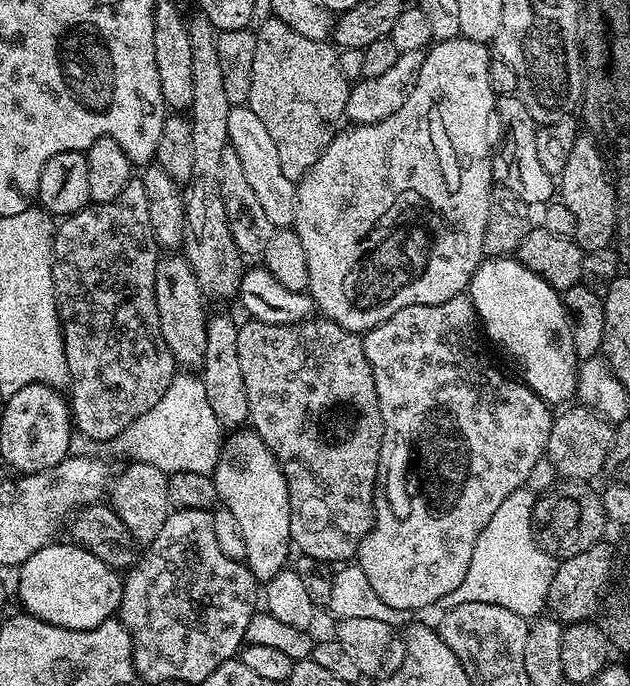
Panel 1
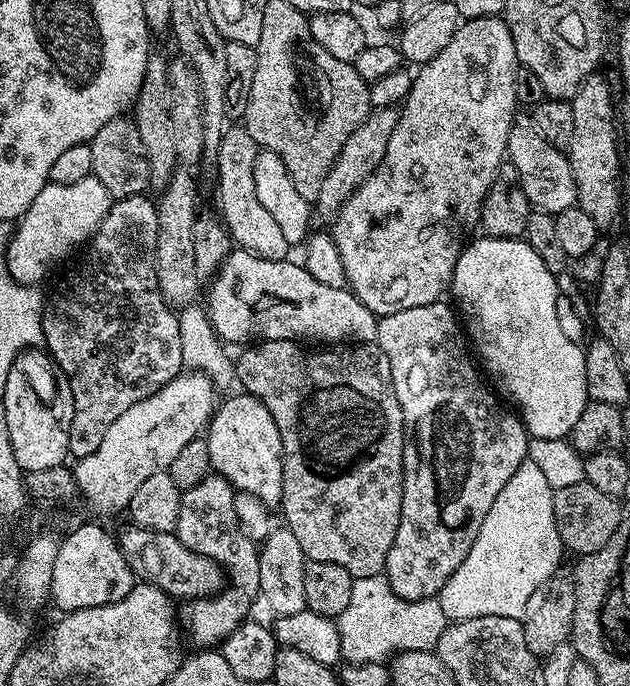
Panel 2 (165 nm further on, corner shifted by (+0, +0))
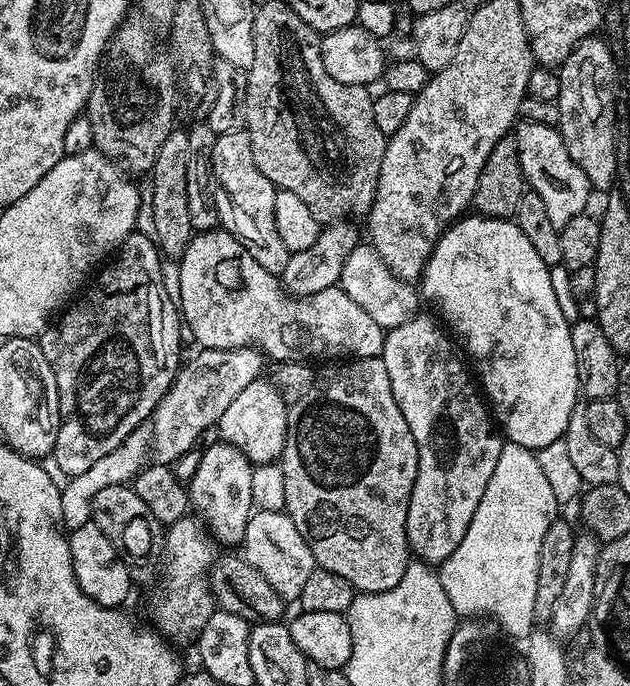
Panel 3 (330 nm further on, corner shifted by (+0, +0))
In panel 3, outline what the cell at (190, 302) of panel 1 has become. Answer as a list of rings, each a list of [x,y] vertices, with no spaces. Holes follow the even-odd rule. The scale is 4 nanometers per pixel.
[[[180,126],[173,127],[172,132],[162,142],[158,158],[150,173],[152,179],[152,229],[151,235],[157,248],[165,257],[179,258],[194,235],[189,217],[189,199],[186,198],[186,169],[189,166],[188,133]]]

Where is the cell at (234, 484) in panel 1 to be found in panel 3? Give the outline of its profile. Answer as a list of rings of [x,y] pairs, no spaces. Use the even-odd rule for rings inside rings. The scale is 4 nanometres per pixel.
[[[261,378],[250,382],[230,406],[226,406],[226,414],[222,414],[218,425],[219,439],[225,444],[232,444],[253,466],[271,464],[279,461],[284,452],[284,443],[288,433],[286,418],[286,402],[282,402],[282,394],[271,379]]]

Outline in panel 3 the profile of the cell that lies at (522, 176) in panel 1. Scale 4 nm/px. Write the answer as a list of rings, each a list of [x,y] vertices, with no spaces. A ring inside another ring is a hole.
[[[521,119],[515,125],[514,135],[518,142],[518,162],[522,162],[527,187],[536,192],[538,198],[542,198],[550,222],[561,229],[566,222],[570,222],[570,218],[585,215],[587,208],[584,207],[590,201],[590,185],[578,162],[570,158],[570,150],[566,150],[559,127]]]

